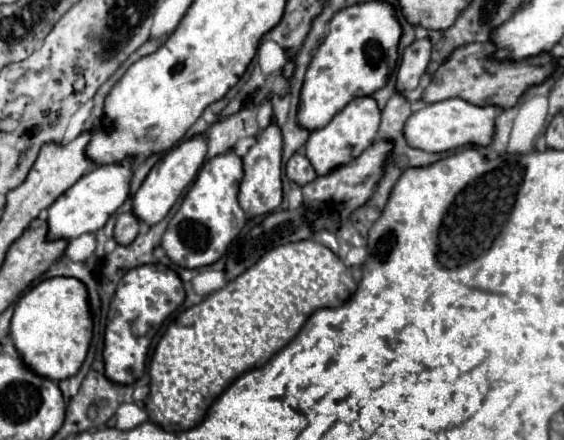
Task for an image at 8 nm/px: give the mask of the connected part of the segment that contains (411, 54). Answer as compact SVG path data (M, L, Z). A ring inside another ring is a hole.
M427 37L417 39L413 45L405 49L401 67L397 71L397 91L399 93L413 91L419 85L419 79L427 71L429 57L431 57L431 43Z

